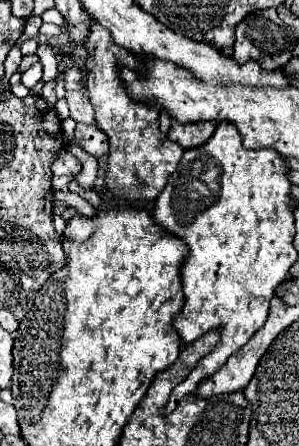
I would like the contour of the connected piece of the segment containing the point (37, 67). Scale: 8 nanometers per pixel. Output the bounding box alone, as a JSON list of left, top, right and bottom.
[21,63,41,89]

